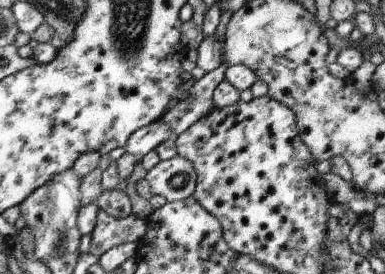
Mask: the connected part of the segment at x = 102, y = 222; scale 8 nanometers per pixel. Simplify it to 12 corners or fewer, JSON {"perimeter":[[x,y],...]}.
{"perimeter":[[99,210],[89,253],[138,242],[147,222]]}

